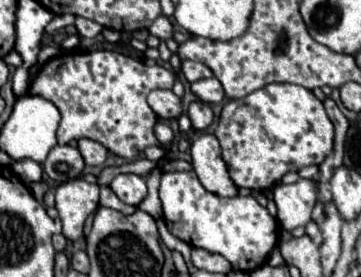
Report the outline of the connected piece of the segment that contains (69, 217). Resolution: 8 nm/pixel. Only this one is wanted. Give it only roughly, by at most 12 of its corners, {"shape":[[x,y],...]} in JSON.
{"shape":[[72,180],[56,188],[62,234],[78,240],[98,206],[98,184]]}

